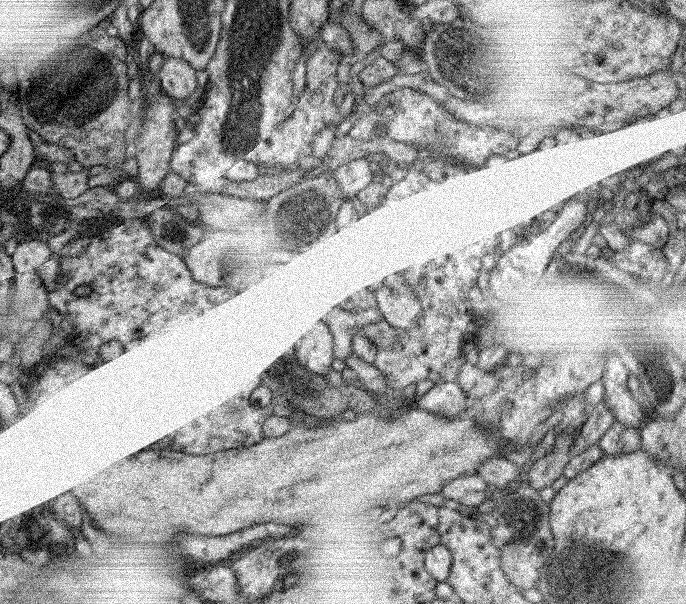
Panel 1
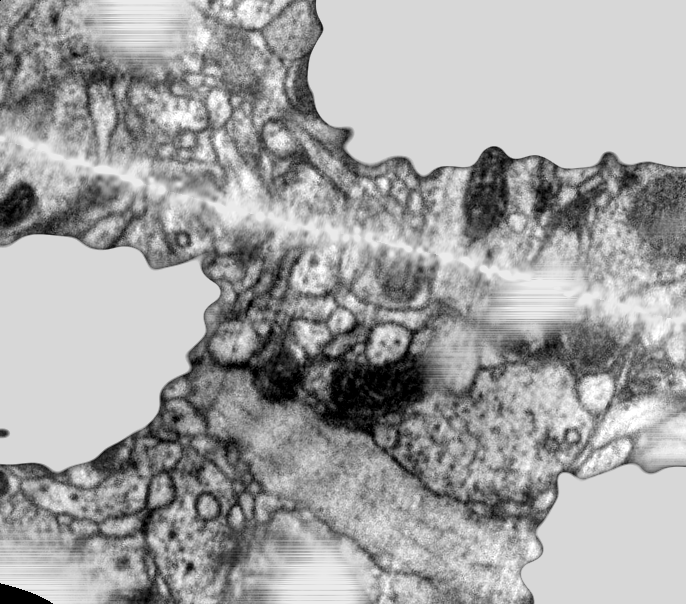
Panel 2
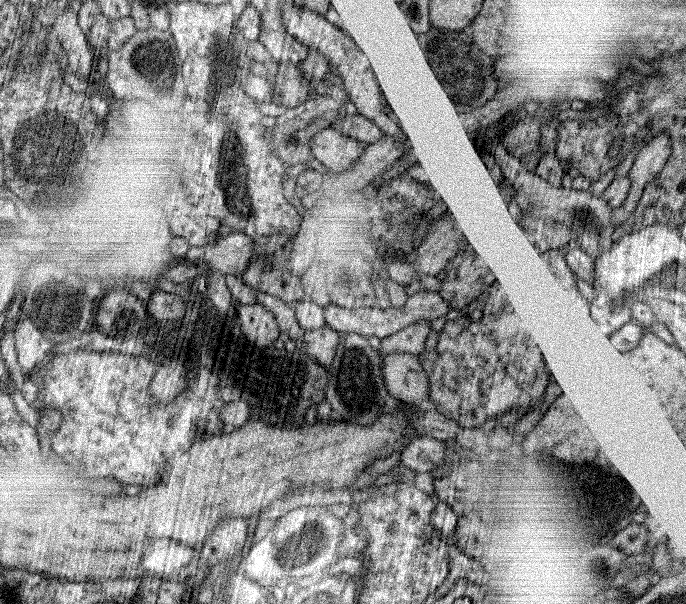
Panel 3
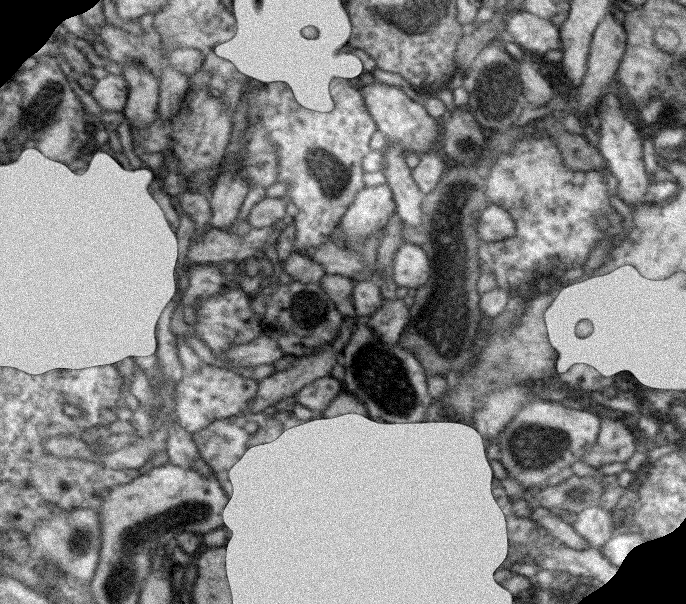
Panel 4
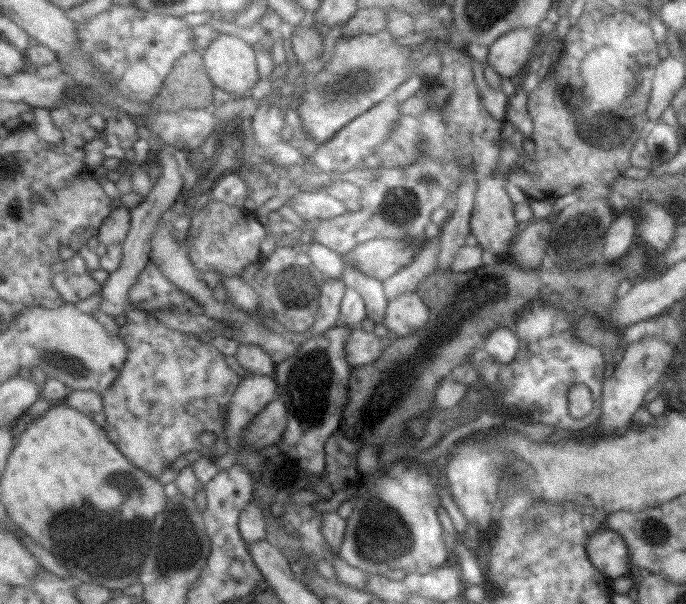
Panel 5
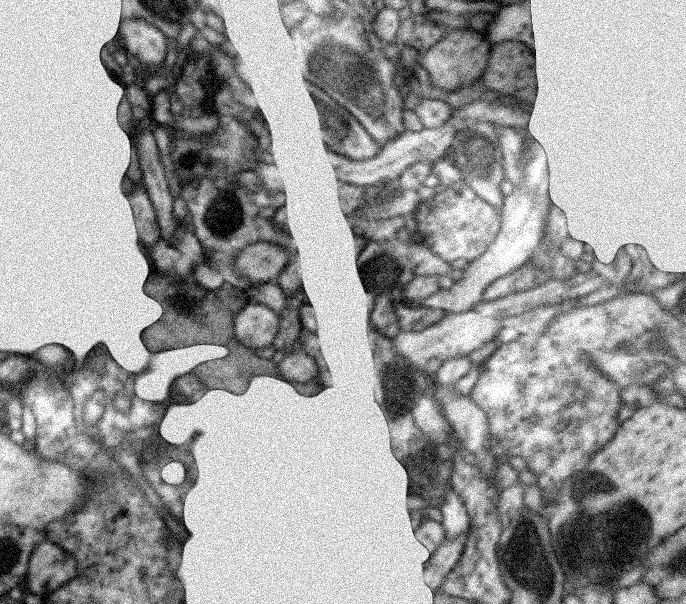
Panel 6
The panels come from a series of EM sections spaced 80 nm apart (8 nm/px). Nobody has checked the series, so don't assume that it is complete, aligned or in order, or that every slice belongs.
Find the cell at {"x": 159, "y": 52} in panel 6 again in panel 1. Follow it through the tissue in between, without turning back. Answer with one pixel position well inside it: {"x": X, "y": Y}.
{"x": 177, "y": 77}

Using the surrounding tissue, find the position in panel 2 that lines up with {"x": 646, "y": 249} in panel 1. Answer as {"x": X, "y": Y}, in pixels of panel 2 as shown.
{"x": 140, "y": 130}

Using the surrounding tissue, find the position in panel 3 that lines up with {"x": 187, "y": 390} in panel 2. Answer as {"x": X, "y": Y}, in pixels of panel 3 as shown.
{"x": 435, "y": 427}

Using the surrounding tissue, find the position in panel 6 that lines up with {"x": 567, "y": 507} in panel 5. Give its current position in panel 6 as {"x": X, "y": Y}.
{"x": 93, "y": 523}

